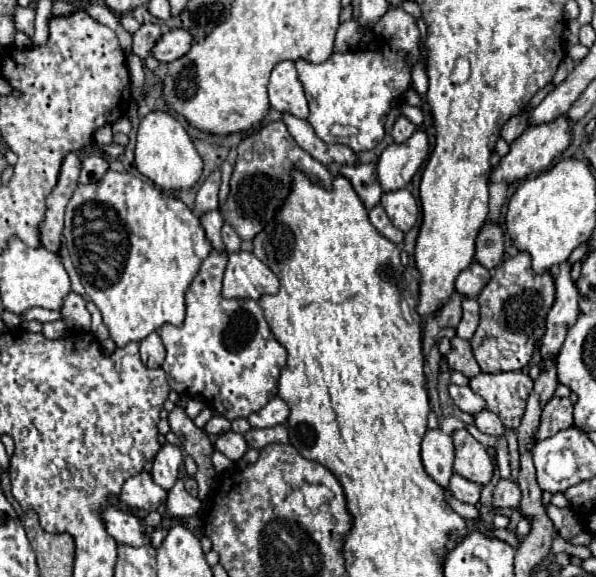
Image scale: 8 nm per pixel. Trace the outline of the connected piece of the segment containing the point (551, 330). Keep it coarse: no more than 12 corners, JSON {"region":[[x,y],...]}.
{"region":[[559,265],[555,303],[539,347],[543,361],[557,357],[567,327],[579,315],[579,293]]}

